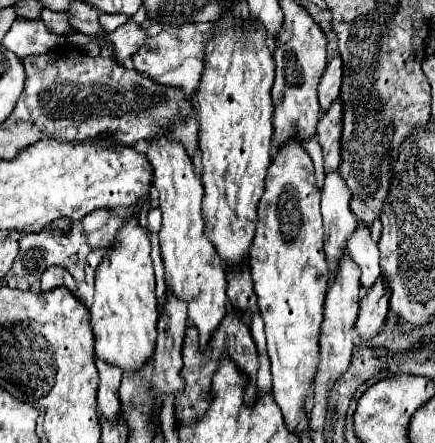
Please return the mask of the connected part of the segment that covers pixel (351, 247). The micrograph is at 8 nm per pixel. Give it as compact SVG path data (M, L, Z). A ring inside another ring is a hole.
M359 223L355 227L355 233L347 239L347 253L361 267L361 289L365 291L381 275L379 249L377 249L377 243L371 239L367 225Z

